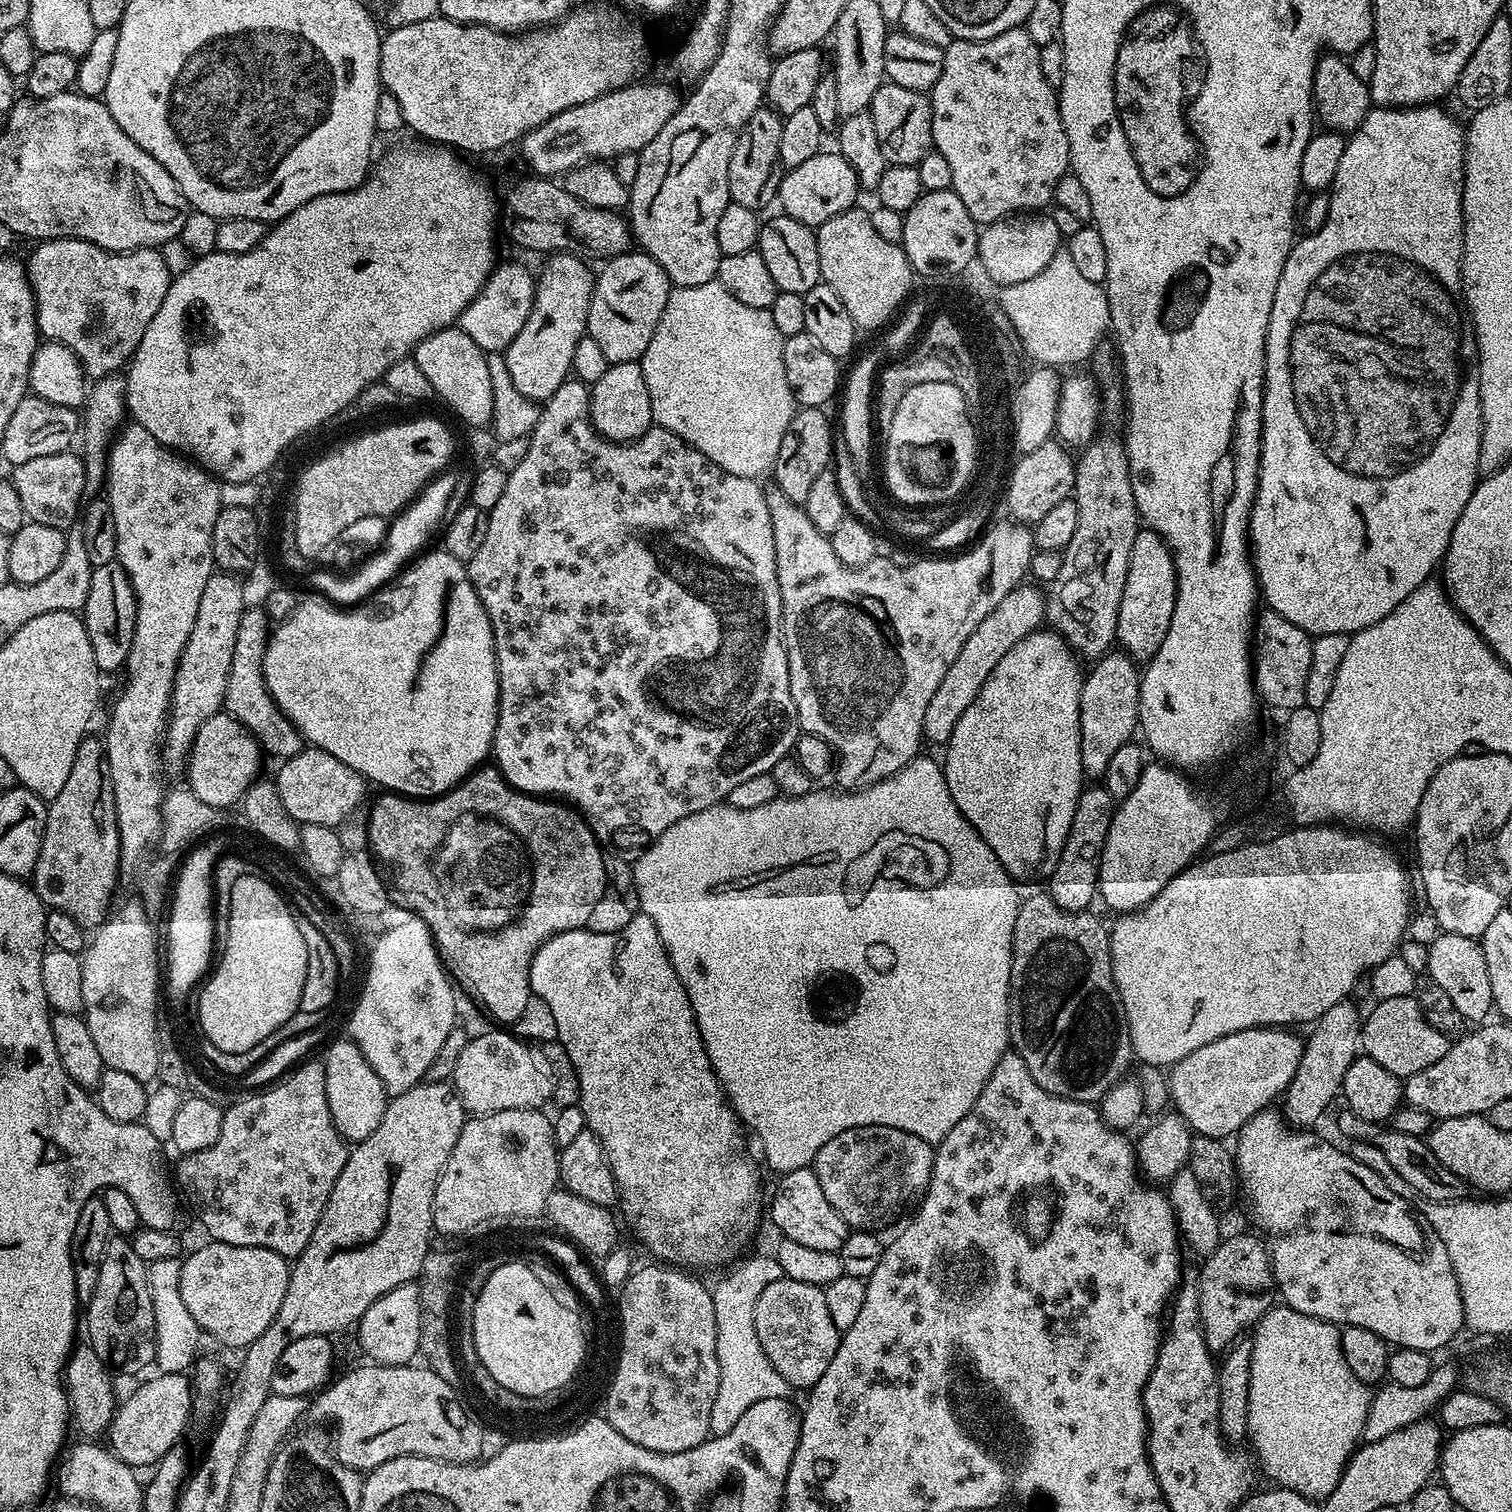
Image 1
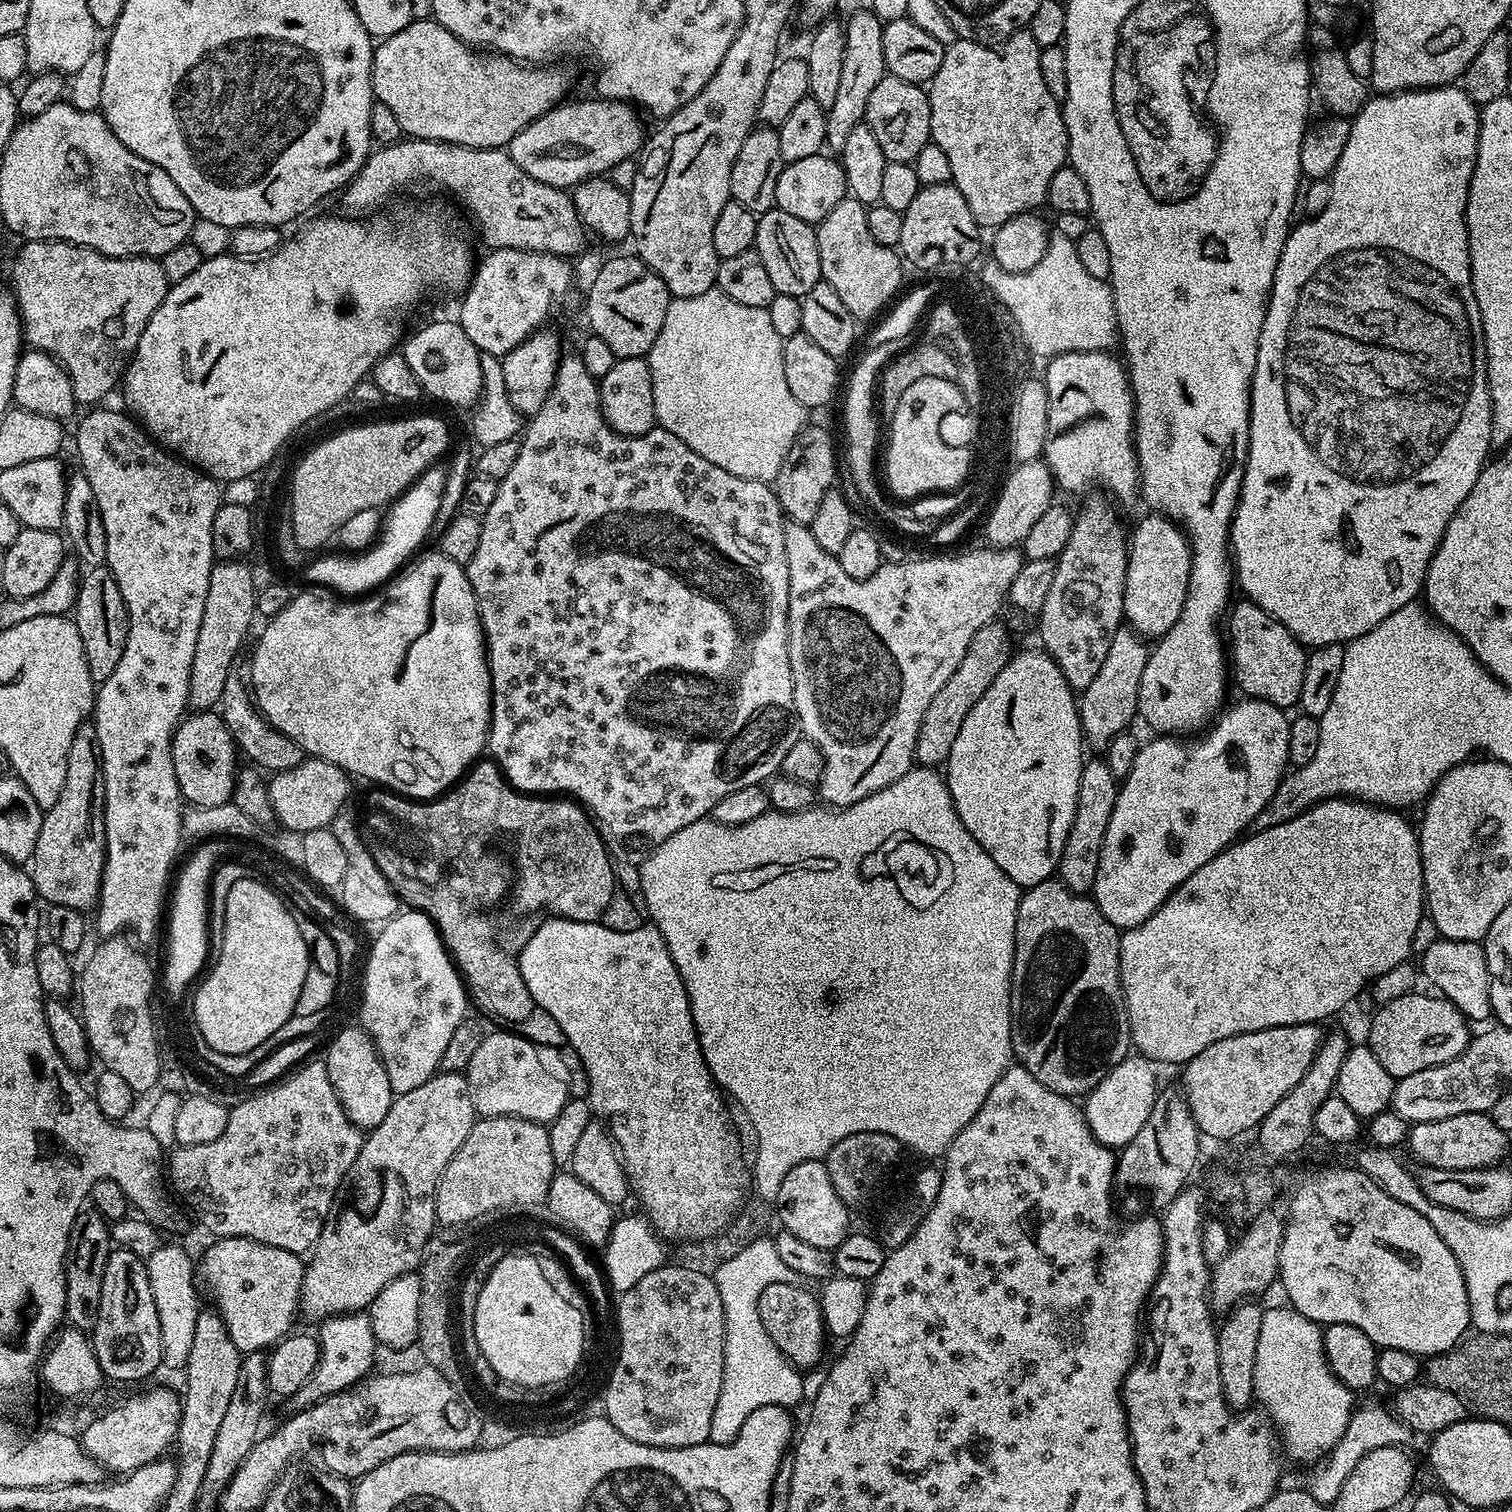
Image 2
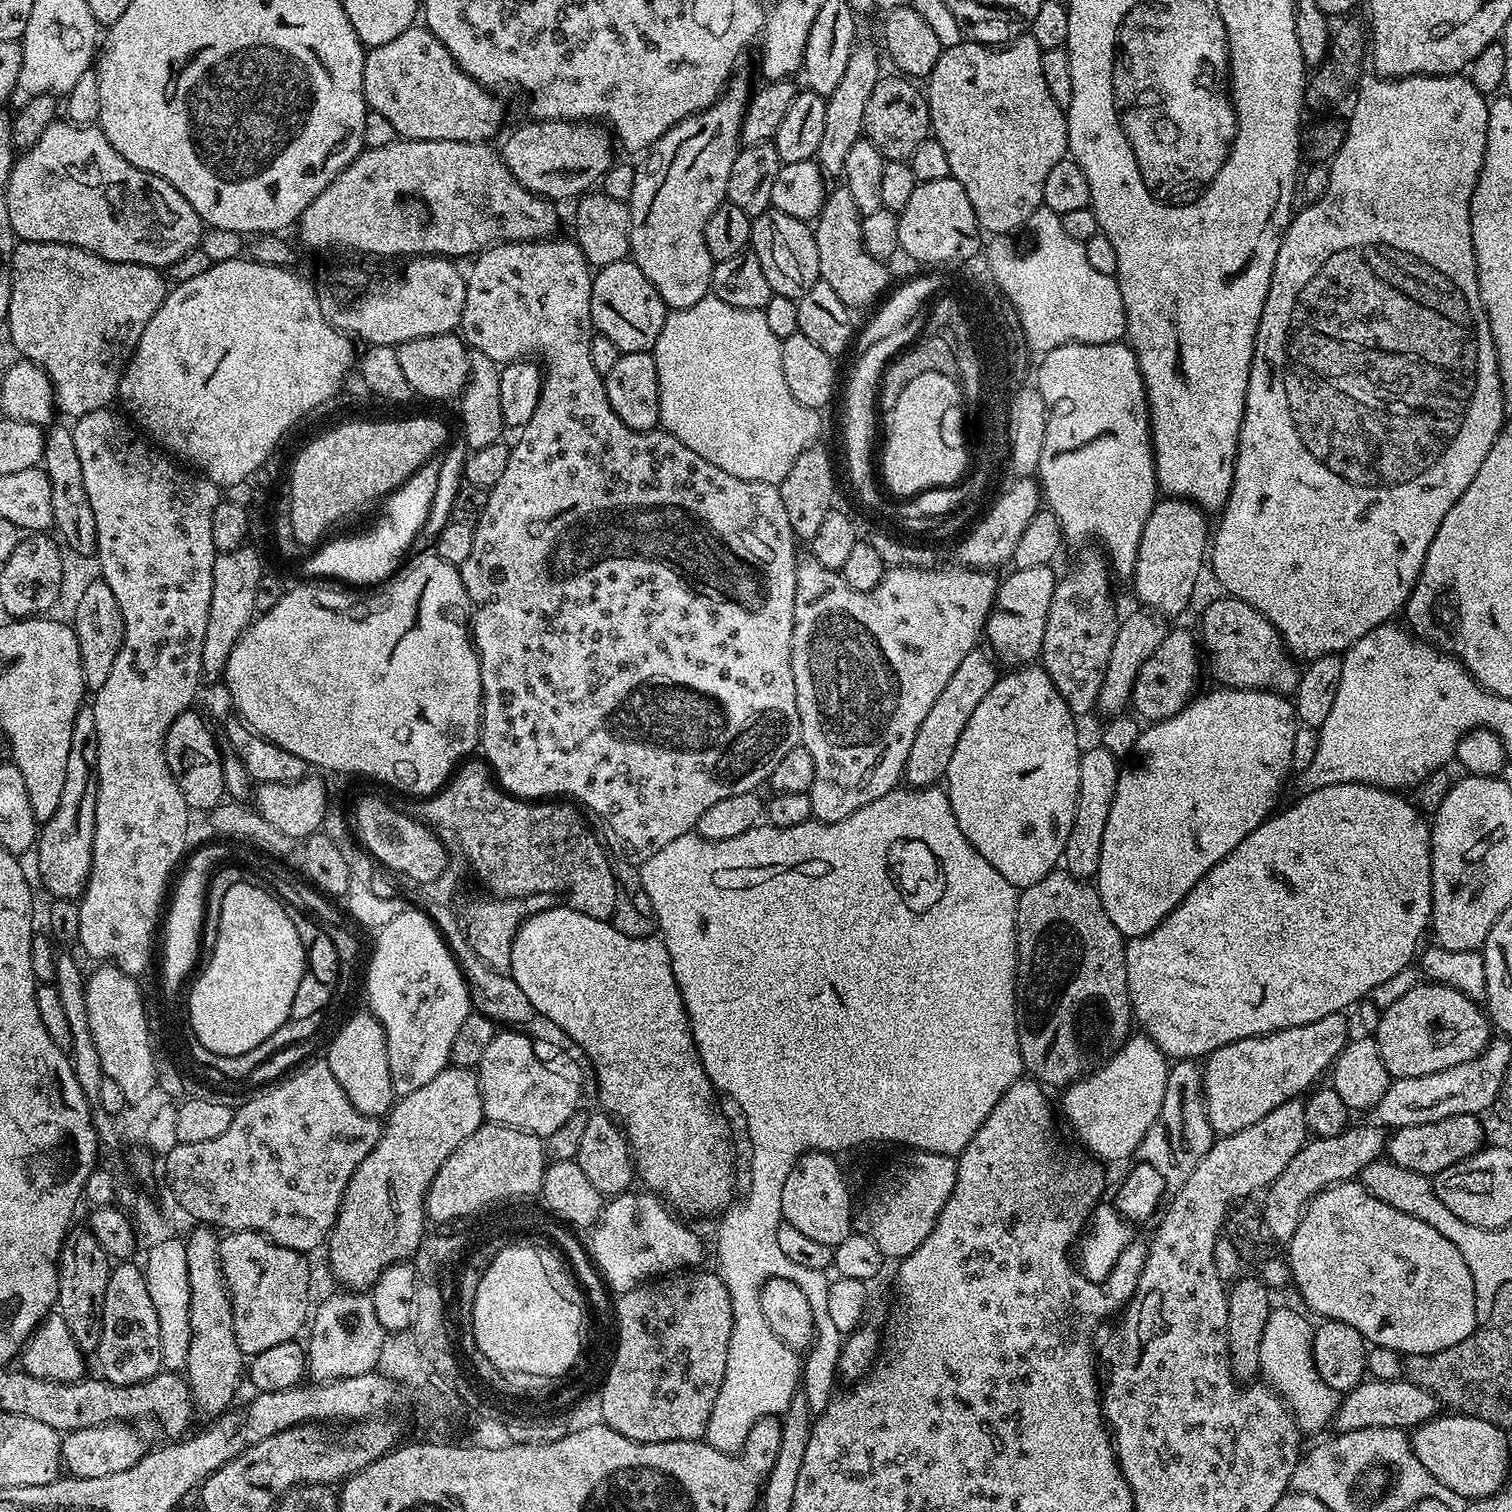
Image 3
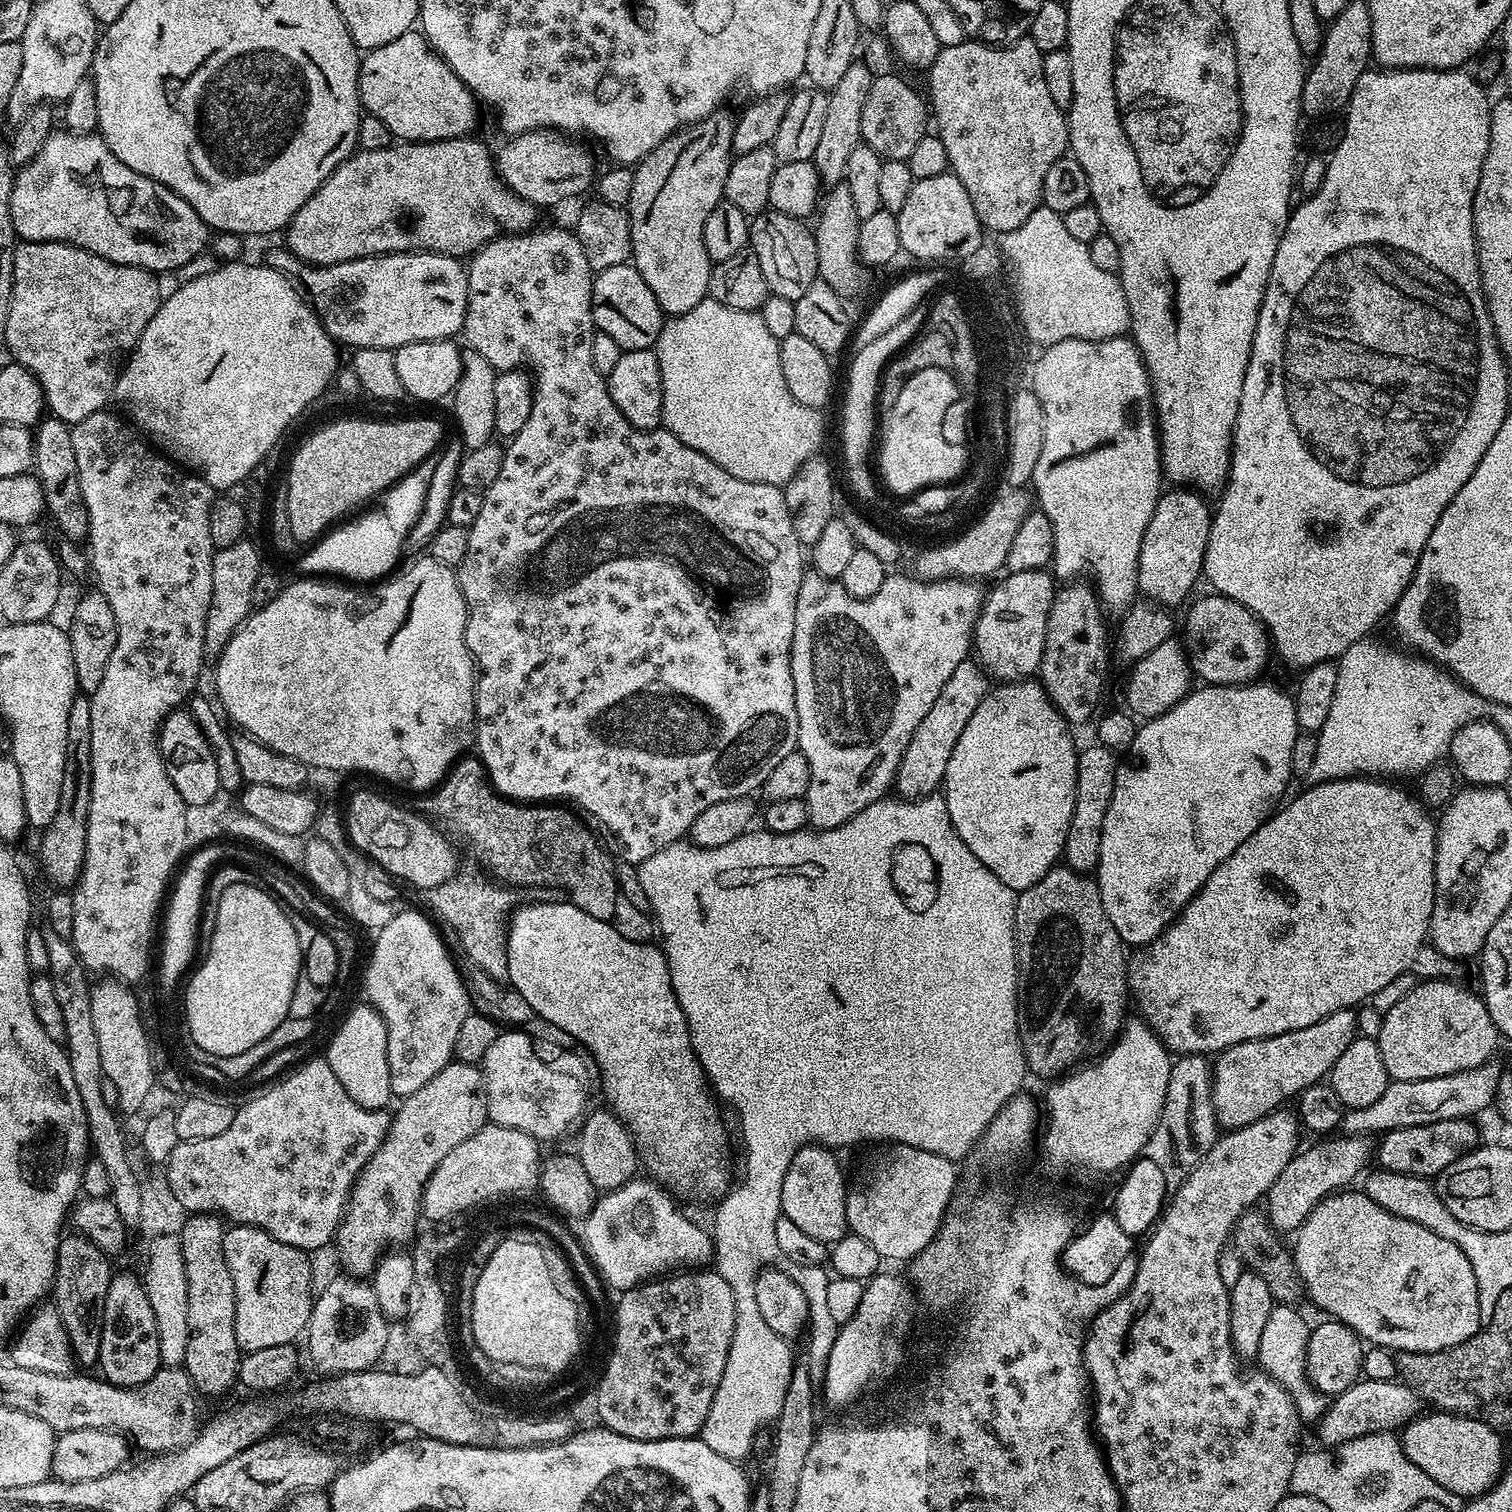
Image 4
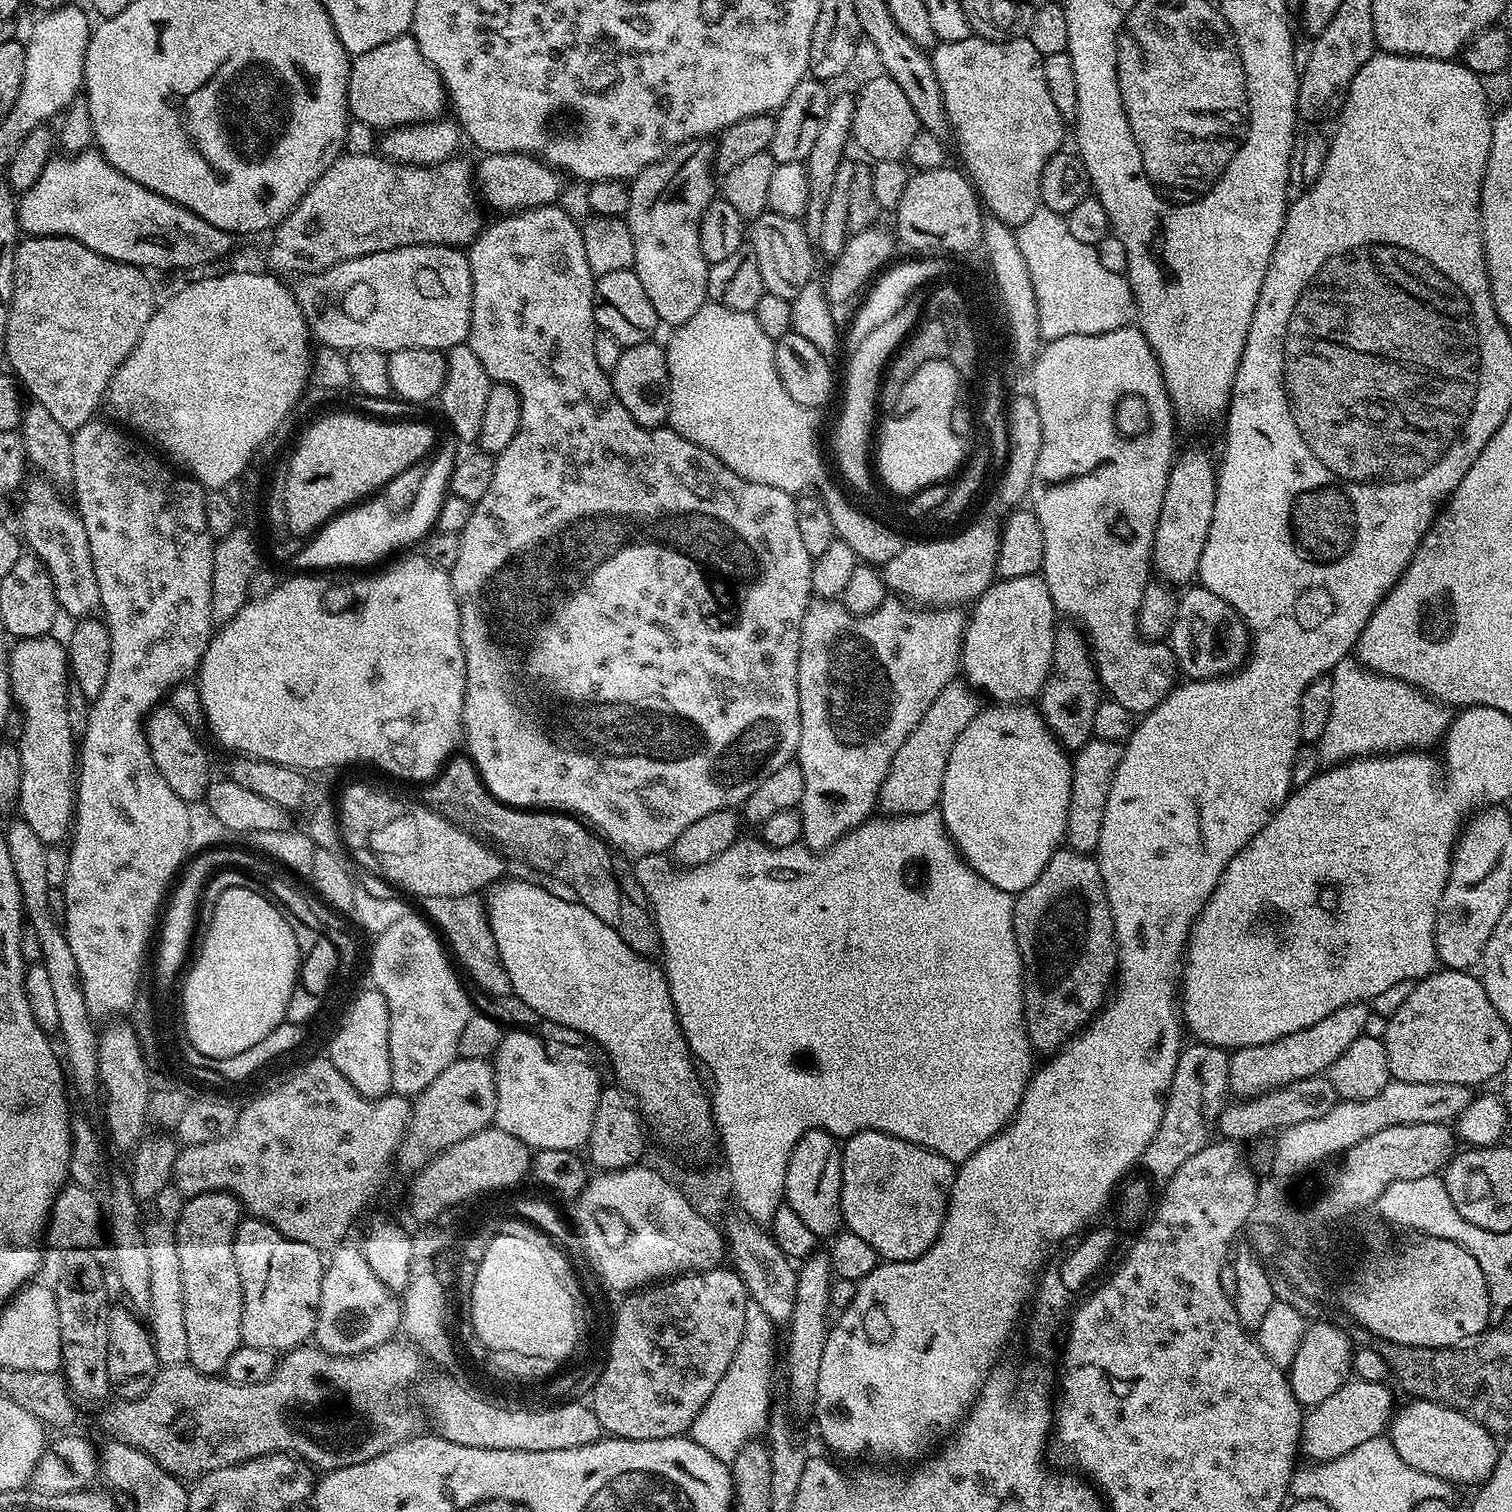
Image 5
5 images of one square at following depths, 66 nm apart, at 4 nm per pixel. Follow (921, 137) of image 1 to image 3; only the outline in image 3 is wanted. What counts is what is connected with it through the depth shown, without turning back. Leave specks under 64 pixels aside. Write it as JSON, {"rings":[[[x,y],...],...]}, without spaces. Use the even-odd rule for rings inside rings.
{"rings":[[[900,74],[881,75],[870,99],[866,102],[864,136],[884,156],[885,160],[907,160],[918,150],[918,142],[929,139],[928,101],[925,93],[915,88],[911,79]]]}

